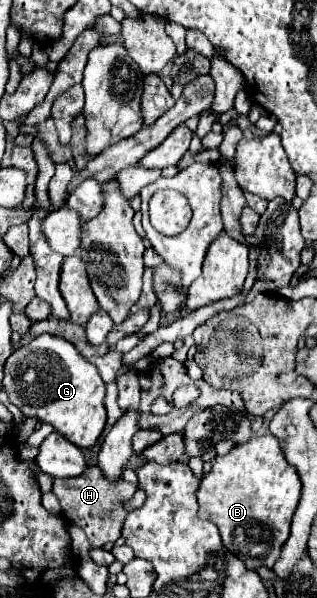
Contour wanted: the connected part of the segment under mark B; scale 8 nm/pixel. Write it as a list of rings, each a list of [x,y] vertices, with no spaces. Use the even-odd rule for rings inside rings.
[[[272,433],[254,437],[214,459],[212,471],[202,477],[196,493],[200,505],[198,515],[220,529],[224,547],[244,561],[248,569],[272,569],[290,535],[300,487],[298,471],[284,459],[278,439]]]

